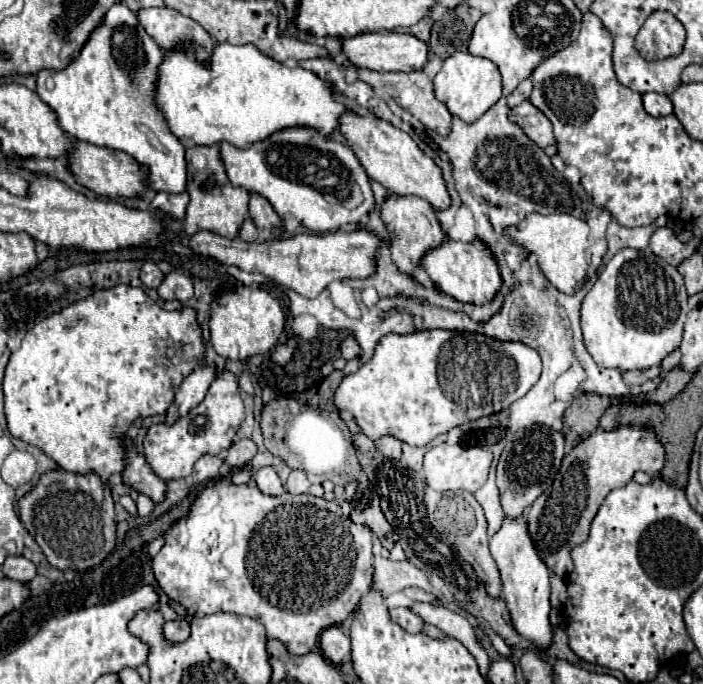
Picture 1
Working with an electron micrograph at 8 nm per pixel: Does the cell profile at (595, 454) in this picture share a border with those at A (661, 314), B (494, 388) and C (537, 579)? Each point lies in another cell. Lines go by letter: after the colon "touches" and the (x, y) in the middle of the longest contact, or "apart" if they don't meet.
A: apart
B: apart
C: touches (535, 547)

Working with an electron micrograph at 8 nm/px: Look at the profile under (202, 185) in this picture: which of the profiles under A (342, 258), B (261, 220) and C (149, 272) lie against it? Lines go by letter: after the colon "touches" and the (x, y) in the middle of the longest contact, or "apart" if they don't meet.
A: touches (213, 232)
B: touches (248, 205)
C: apart

